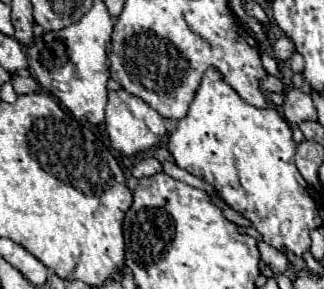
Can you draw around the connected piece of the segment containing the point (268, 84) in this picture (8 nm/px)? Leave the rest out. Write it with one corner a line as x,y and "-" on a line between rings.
265,76
265,80
261,82
261,88
263,90
269,90
269,92
277,92
277,94
283,94
285,92
285,84
277,76

